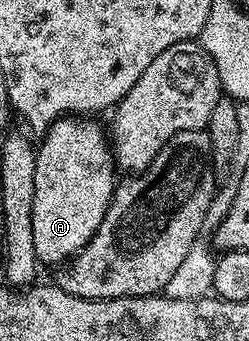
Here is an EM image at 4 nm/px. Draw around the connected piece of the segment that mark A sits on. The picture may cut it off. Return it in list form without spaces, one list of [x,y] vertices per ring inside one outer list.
[[[71,115],[52,123],[36,145],[36,199],[32,199],[32,243],[43,266],[61,266],[90,242],[114,198],[116,162],[104,125],[90,115]]]

